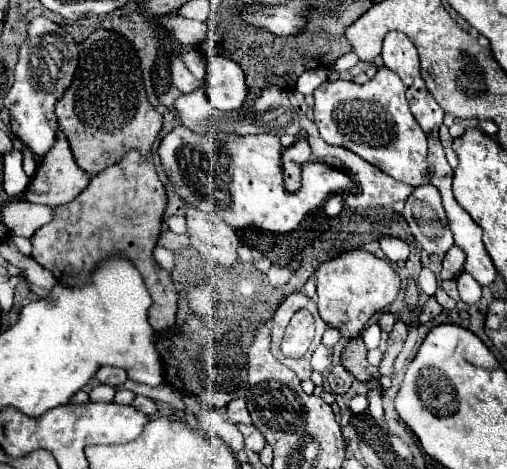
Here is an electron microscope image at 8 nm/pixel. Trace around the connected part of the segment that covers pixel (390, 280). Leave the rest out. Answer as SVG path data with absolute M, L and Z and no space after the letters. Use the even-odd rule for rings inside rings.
M350 250L332 258L316 270L318 284L318 312L322 320L340 330L342 336L358 336L364 324L382 308L386 308L398 294L400 278L390 262L376 258L364 250Z

